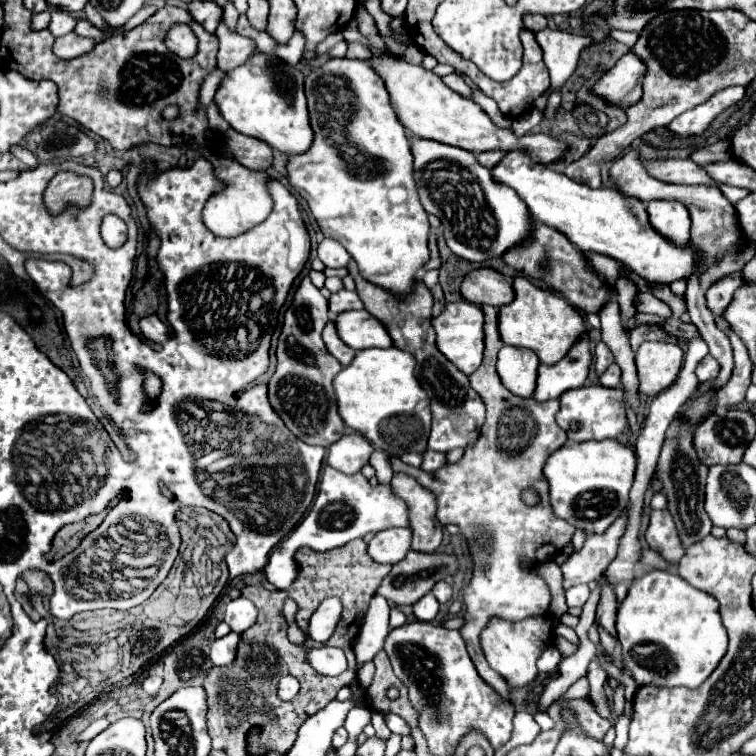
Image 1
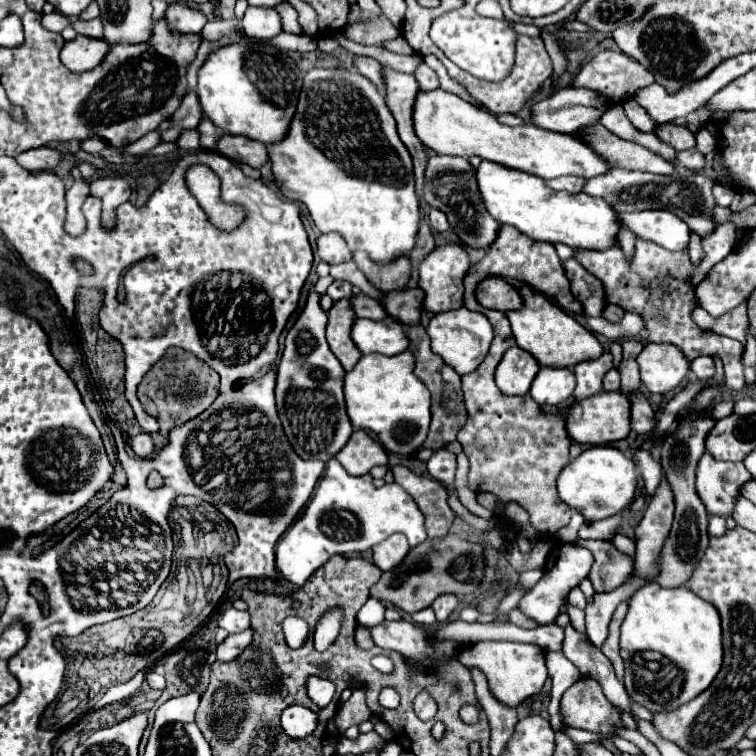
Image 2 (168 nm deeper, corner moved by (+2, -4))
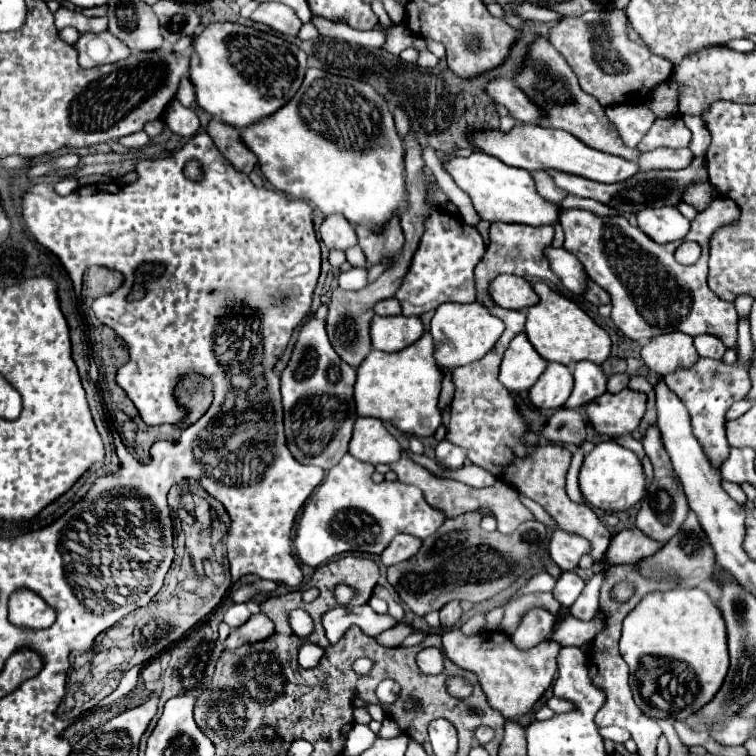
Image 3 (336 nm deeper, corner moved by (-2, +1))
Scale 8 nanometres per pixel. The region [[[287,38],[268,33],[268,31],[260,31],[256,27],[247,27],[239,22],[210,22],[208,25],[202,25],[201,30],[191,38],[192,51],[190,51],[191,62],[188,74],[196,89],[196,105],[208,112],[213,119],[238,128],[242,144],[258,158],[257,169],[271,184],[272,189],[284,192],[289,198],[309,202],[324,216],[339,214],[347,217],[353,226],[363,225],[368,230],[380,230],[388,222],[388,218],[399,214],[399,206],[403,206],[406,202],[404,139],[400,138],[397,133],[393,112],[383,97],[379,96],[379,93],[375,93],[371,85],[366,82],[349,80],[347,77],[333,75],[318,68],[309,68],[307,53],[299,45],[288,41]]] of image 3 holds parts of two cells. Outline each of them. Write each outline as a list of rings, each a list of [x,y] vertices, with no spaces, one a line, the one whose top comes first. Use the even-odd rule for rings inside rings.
[[[210,22],[208,25],[202,25],[201,30],[191,38],[192,51],[190,51],[191,62],[189,64],[189,79],[196,89],[196,105],[208,112],[213,119],[222,121],[232,127],[243,129],[251,123],[260,121],[263,117],[270,115],[275,110],[280,109],[282,105],[285,105],[290,98],[294,97],[294,94],[298,91],[302,80],[304,80],[305,72],[308,68],[307,53],[300,48],[299,45],[295,45],[294,42],[288,41],[288,37],[274,35],[268,33],[268,31],[260,31],[256,27],[247,27],[239,22]]]
[[[308,67],[304,80],[302,80],[302,85],[300,85],[294,97],[290,98],[280,109],[275,110],[274,113],[263,117],[260,121],[251,123],[247,127],[243,127],[243,129],[239,129],[239,133],[242,138],[242,144],[258,158],[257,169],[264,179],[271,184],[272,189],[277,190],[277,192],[284,192],[289,198],[309,202],[314,208],[322,212],[324,216],[339,214],[347,217],[347,220],[353,226],[363,225],[368,230],[377,231],[388,222],[388,218],[395,214],[398,215],[399,206],[403,206],[406,202],[404,139],[400,138],[400,135],[397,133],[393,112],[391,112],[386,101],[379,96],[379,93],[375,93],[371,85],[366,84],[364,81],[349,80],[347,77],[333,75],[318,68]]]

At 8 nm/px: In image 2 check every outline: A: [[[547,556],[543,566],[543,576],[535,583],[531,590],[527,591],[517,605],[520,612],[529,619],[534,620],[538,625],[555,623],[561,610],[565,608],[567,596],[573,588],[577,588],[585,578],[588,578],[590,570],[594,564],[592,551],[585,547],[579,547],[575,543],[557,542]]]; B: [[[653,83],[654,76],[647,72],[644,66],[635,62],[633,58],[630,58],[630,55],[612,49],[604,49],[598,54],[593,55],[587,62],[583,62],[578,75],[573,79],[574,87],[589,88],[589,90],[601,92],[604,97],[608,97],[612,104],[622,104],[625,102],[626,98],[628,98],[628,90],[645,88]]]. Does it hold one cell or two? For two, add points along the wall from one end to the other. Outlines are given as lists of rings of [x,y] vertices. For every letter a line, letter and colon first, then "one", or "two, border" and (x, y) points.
A: one
B: one

